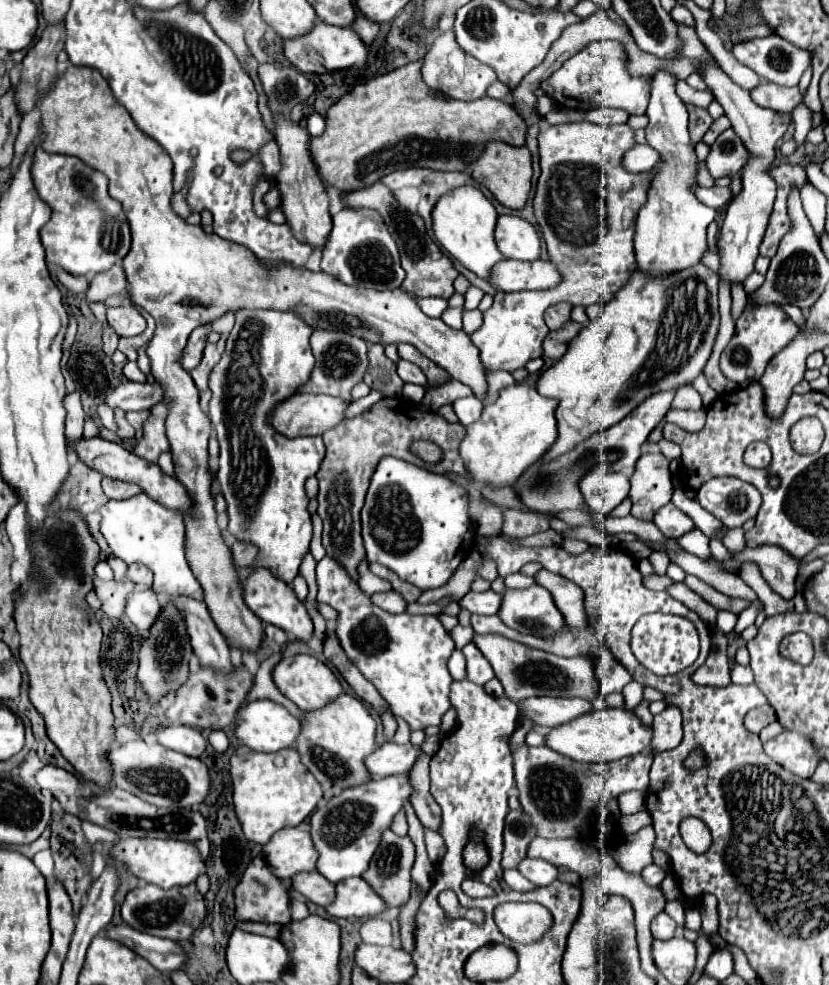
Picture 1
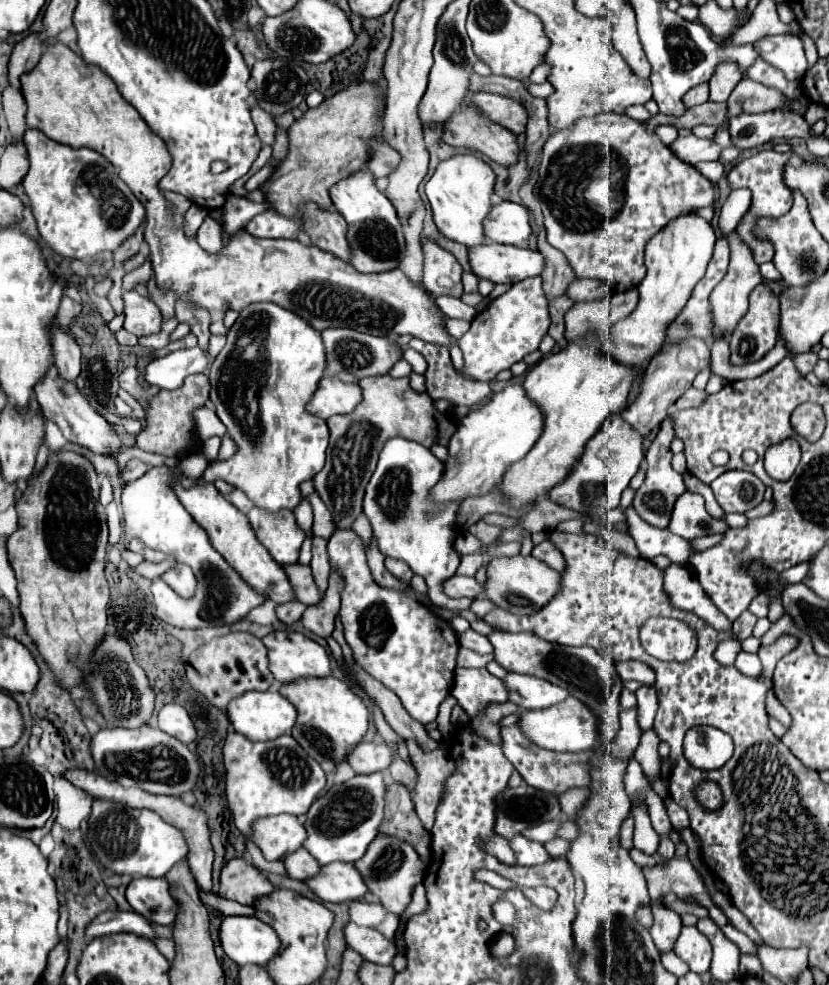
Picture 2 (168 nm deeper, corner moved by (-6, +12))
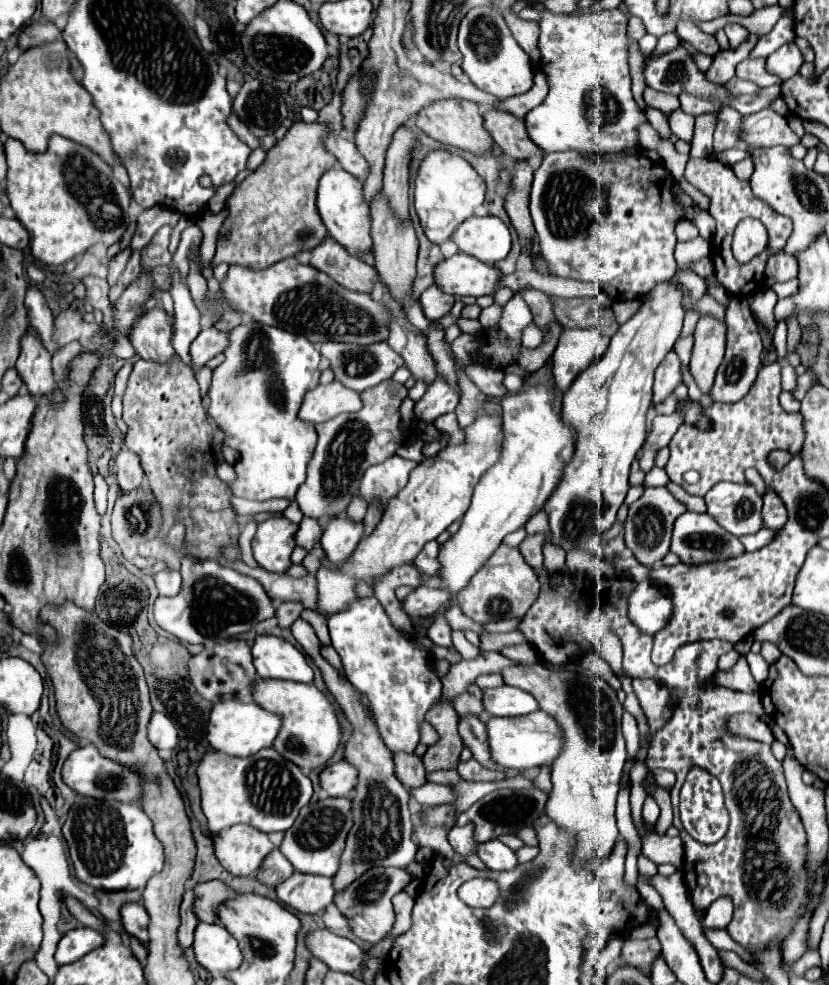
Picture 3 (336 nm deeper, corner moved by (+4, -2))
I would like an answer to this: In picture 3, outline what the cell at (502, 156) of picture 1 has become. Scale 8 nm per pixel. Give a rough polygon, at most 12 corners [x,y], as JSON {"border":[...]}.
{"border":[[440,99],[416,125],[444,145],[490,153],[480,105]]}

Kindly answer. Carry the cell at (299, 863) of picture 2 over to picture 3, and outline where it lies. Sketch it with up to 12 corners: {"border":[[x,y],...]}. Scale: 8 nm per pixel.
{"border":[[276,849],[260,865],[258,879],[276,887],[294,867]]}

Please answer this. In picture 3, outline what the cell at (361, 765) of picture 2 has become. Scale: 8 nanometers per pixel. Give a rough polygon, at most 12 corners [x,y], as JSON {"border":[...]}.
{"border":[[346,761],[324,767],[318,781],[330,797],[348,797],[356,769]]}

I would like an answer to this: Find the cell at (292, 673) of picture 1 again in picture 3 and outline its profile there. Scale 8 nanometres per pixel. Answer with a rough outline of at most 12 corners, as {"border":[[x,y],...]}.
{"border":[[256,635],[258,677],[312,683],[306,657],[288,641]]}

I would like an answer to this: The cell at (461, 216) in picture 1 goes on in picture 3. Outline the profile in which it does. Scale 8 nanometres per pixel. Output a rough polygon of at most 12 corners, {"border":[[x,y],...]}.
{"border":[[430,151],[414,179],[424,235],[448,241],[484,201],[466,159]]}

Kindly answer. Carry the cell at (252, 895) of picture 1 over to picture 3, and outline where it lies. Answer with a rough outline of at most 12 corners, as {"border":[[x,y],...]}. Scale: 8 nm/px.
{"border":[[222,881],[194,887],[194,915],[216,923],[216,907],[234,893]]}

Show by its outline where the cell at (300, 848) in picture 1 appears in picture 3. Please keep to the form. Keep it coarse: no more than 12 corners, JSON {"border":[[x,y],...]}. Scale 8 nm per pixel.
{"border":[[248,825],[212,835],[220,865],[240,877],[256,873],[274,849]]}

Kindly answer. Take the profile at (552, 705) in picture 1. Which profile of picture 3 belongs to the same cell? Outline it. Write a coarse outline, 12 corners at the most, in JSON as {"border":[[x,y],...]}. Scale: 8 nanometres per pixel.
{"border":[[482,689],[484,713],[518,717],[538,709],[522,689]]}

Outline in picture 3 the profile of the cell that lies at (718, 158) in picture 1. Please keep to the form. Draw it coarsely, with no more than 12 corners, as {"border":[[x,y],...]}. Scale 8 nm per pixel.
{"border":[[762,109],[742,119],[748,147],[794,147],[786,117]]}

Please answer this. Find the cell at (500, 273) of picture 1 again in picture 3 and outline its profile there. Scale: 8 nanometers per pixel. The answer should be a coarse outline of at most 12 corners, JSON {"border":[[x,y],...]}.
{"border":[[464,253],[440,261],[452,297],[490,295],[502,275]]}

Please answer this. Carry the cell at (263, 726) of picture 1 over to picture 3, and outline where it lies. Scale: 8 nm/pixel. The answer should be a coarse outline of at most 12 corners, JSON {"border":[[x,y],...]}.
{"border":[[216,703],[214,751],[250,757],[272,747],[280,719],[256,703]]}

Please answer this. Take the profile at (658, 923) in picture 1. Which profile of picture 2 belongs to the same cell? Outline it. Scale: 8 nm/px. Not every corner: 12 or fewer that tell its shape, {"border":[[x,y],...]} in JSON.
{"border":[[652,905],[650,935],[660,951],[672,949],[680,915],[666,905]]}

